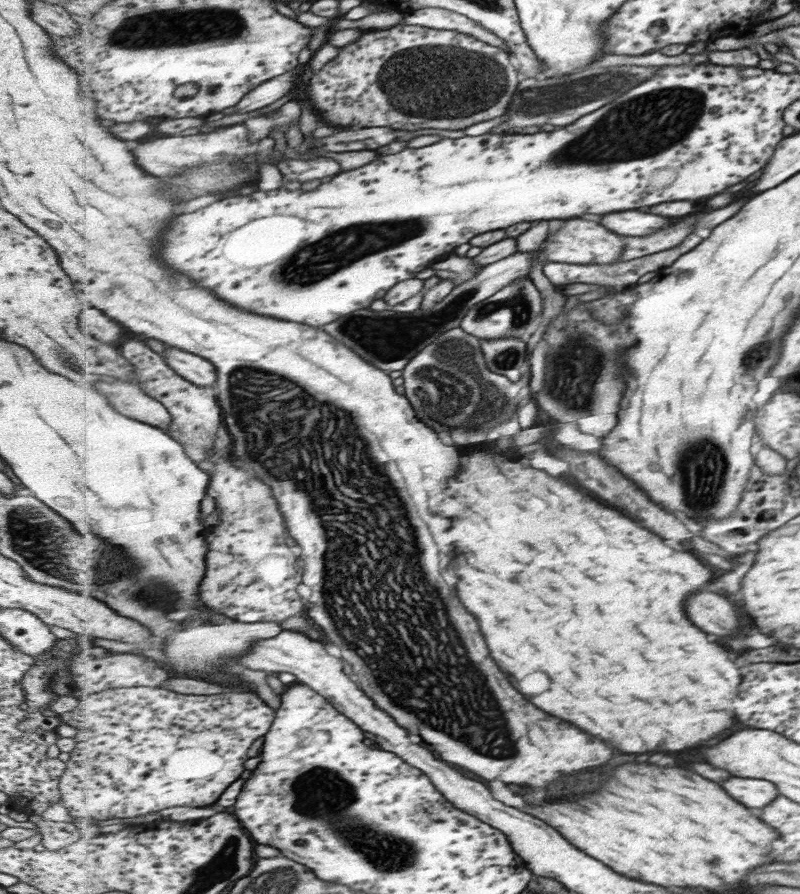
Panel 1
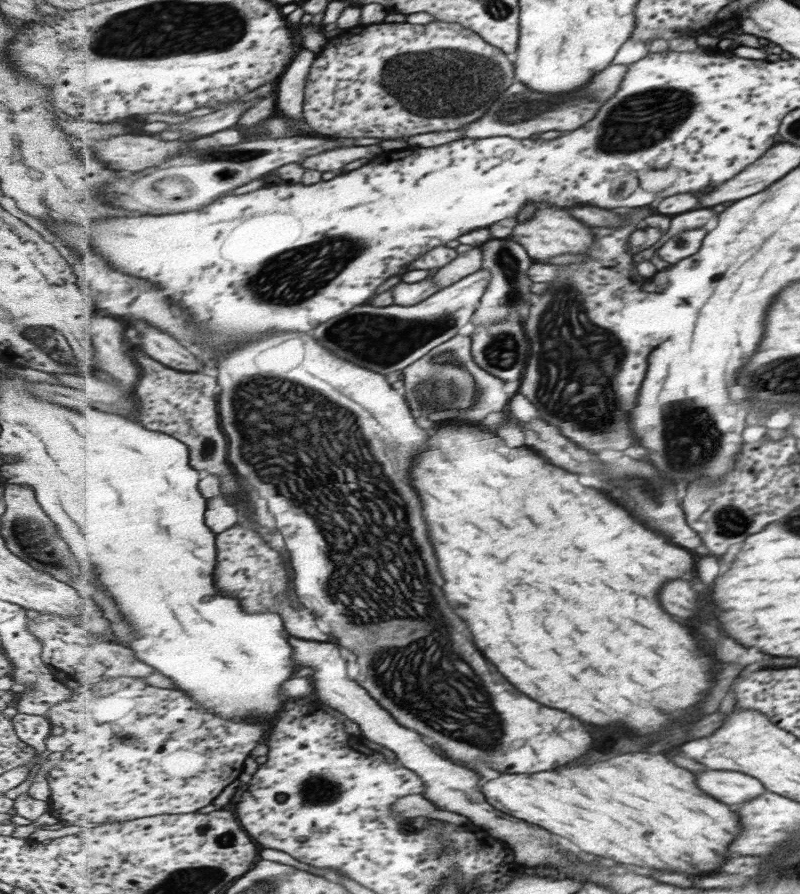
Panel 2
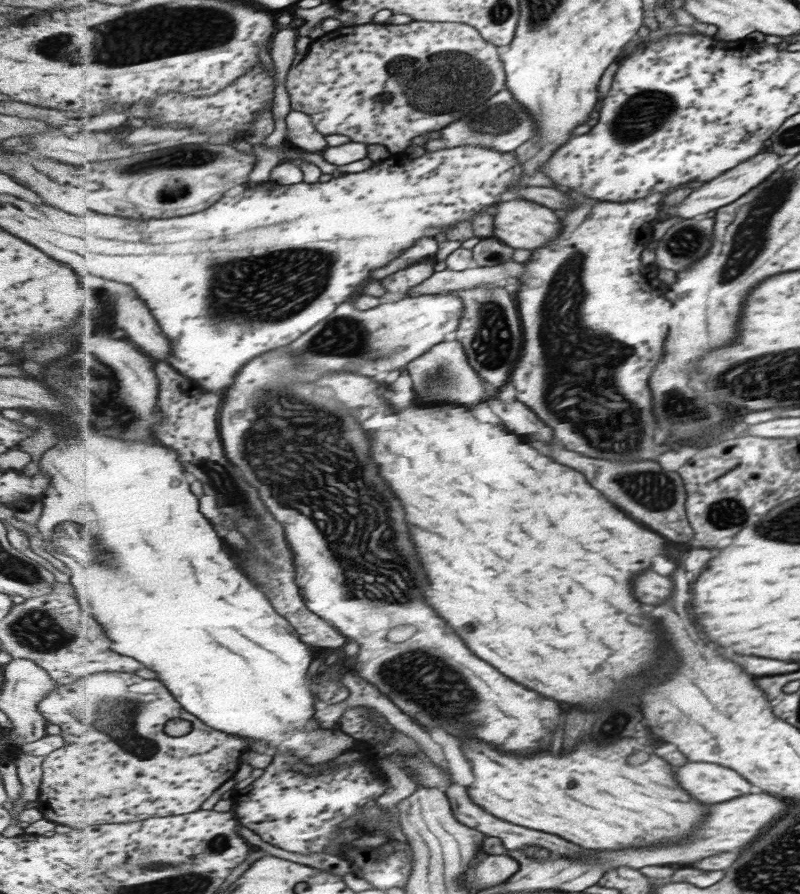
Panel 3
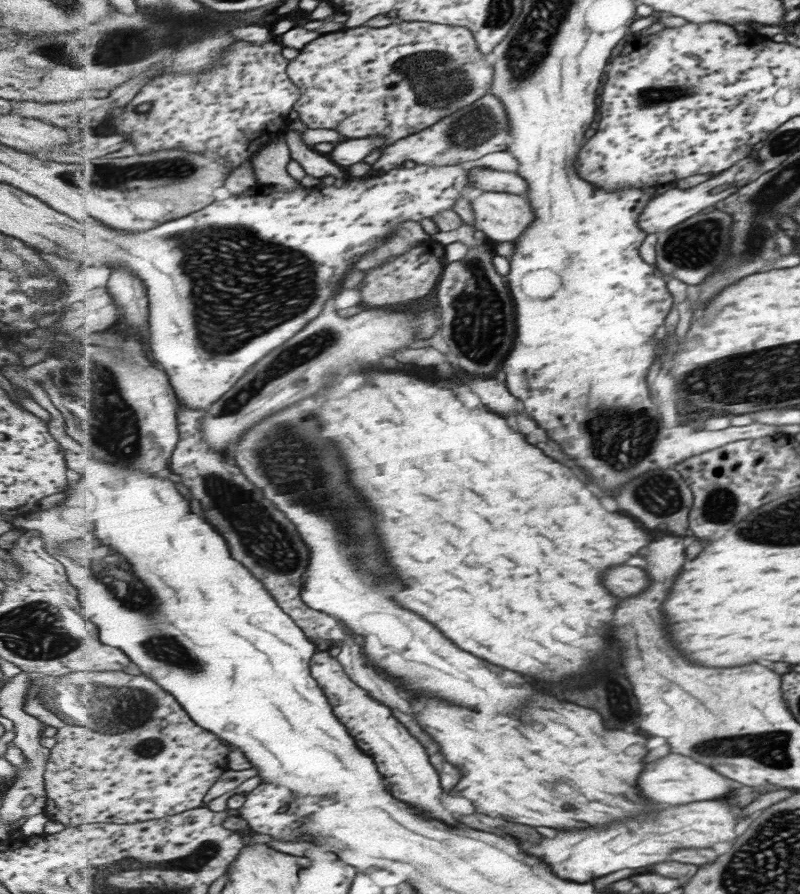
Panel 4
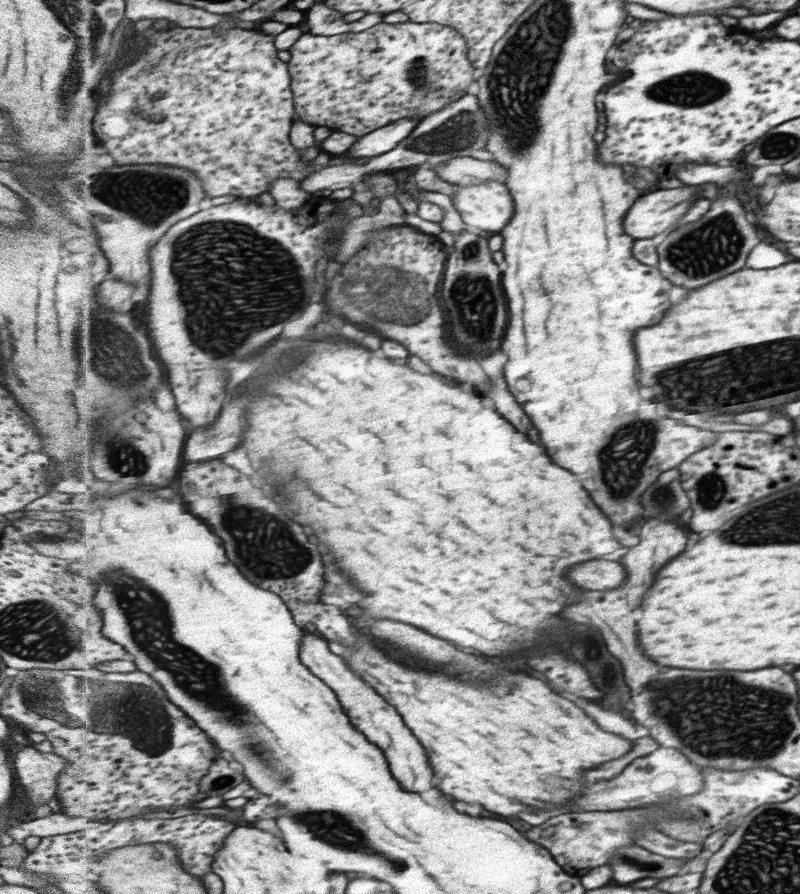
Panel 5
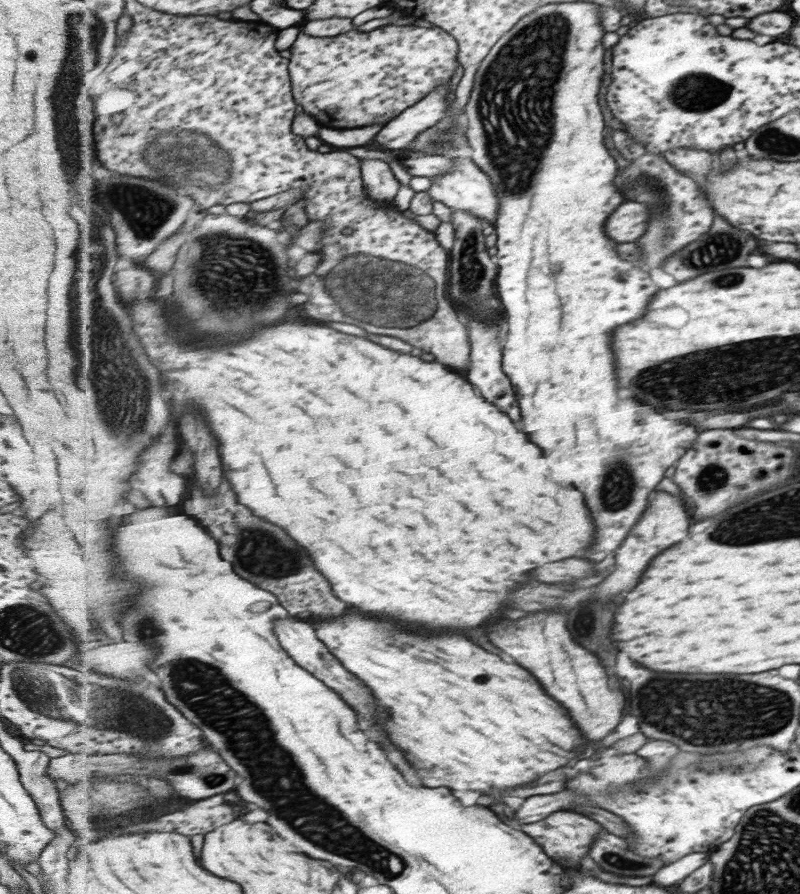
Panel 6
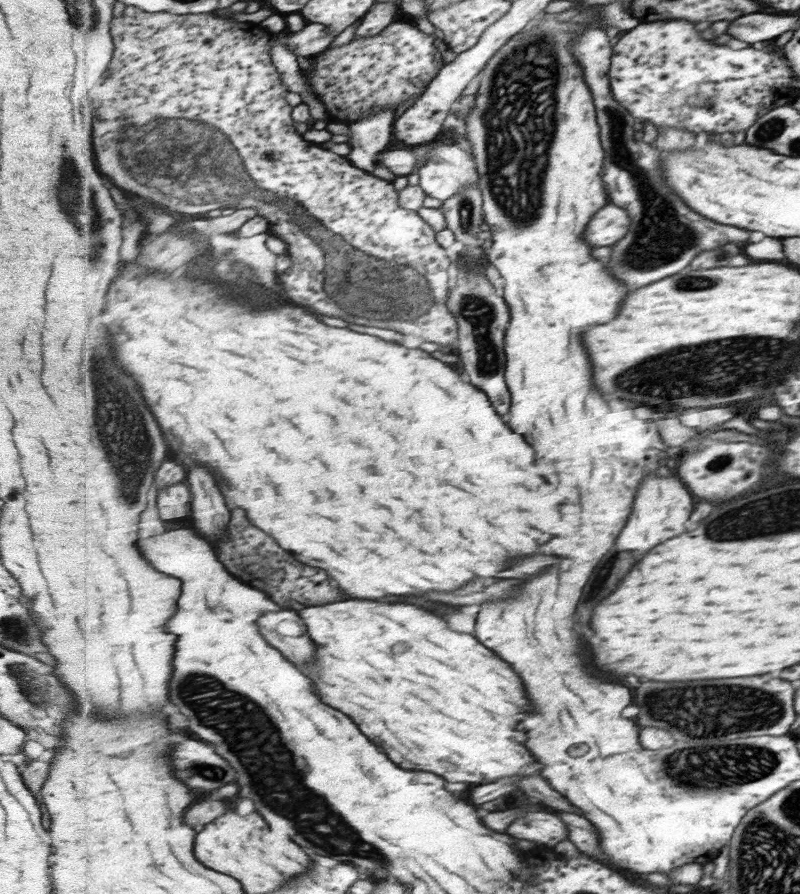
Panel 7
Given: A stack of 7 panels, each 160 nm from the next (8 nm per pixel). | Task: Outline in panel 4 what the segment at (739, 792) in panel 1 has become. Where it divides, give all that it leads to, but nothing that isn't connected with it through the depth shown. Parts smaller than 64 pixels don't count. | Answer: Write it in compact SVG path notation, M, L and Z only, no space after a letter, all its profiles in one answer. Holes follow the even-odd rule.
M671 754L659 762L651 762L647 770L641 774L641 792L645 798L653 802L667 802L673 806L701 802L701 800L717 800L719 796L727 796L733 788L737 788L737 782L731 778L725 778L723 774L715 772L711 766L705 766L693 758Z

